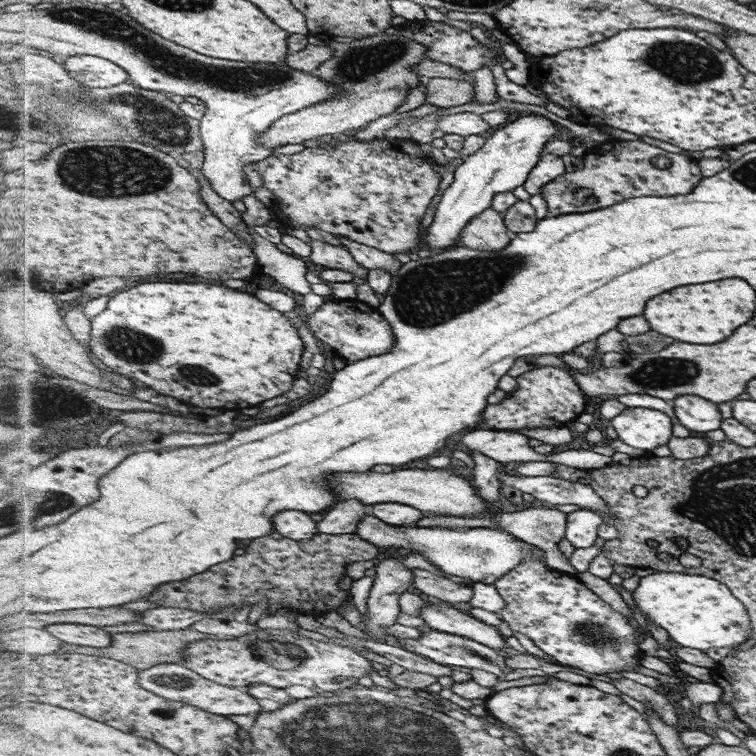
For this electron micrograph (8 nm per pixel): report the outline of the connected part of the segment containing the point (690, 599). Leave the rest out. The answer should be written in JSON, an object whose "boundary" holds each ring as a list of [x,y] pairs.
{"boundary":[[[657,572],[642,577],[631,592],[636,606],[662,627],[673,642],[701,651],[732,647],[748,640],[752,626],[747,607],[726,583],[678,572]]]}

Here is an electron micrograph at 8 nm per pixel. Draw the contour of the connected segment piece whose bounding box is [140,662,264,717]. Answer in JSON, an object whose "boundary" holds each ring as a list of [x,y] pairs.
{"boundary":[[[181,662],[158,664],[158,666],[150,668],[150,670],[140,670],[140,683],[146,689],[162,697],[192,703],[194,706],[212,711],[214,714],[230,717],[235,714],[260,715],[264,712],[264,706],[260,704],[260,700],[248,693],[247,687],[233,687],[220,684],[219,682],[203,677]]]}

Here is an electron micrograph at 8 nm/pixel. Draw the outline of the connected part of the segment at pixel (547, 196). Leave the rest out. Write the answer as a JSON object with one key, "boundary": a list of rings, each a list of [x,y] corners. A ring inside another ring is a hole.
{"boundary":[[[611,139],[589,150],[583,159],[584,167],[581,170],[561,174],[550,181],[539,194],[540,199],[546,201],[548,216],[590,212],[598,208],[608,208],[629,198],[688,194],[690,190],[694,190],[694,184],[699,184],[700,180],[703,180],[703,173],[696,160],[688,155],[670,153],[641,140]],[[656,156],[670,158],[670,166],[658,168],[653,165],[652,158]],[[580,187],[590,188],[590,196],[595,196],[596,202],[587,204],[587,200],[577,200],[574,191]]]}

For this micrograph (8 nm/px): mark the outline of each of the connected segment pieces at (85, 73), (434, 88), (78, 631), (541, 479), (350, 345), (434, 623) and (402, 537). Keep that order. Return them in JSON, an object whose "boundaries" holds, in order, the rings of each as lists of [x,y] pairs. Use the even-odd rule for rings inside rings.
{"boundaries":[[[[78,54],[62,62],[74,79],[92,90],[118,86],[131,80],[131,74],[124,67],[100,56]]],[[[434,77],[428,79],[425,90],[425,102],[440,108],[452,108],[466,104],[475,98],[475,88],[456,78]]],[[[52,624],[46,629],[64,640],[67,644],[91,646],[94,648],[108,648],[108,646],[114,644],[113,634],[99,626],[87,624]]],[[[497,472],[502,486],[512,486],[523,493],[531,494],[542,503],[550,504],[577,504],[582,509],[596,512],[610,513],[608,504],[600,498],[591,486],[576,483],[562,478],[546,476],[523,476],[503,474]]],[[[358,299],[326,300],[318,311],[305,322],[318,343],[330,346],[332,355],[343,358],[347,363],[364,360],[364,357],[388,353],[396,341],[394,334],[389,329],[388,322],[379,314],[377,308],[370,307]]],[[[428,598],[427,601],[428,605],[420,609],[419,617],[426,622],[428,629],[464,636],[496,650],[508,647],[506,638],[497,627],[476,619],[457,605]]],[[[369,512],[358,522],[358,528],[356,534],[362,539],[368,540],[368,542],[376,545],[377,547],[393,547],[400,552],[404,551],[416,551],[416,553],[422,553],[424,557],[428,558],[428,561],[432,561],[438,569],[442,569],[445,573],[460,575],[466,579],[472,579],[474,582],[494,584],[494,581],[500,580],[500,577],[510,572],[510,570],[520,565],[524,559],[540,559],[545,561],[544,552],[528,542],[522,542],[520,539],[516,539],[512,534],[505,531],[494,530],[494,528],[460,528],[450,529],[443,527],[421,527],[415,525],[407,526],[392,526],[383,521],[383,519],[376,518],[376,516]]]]}

